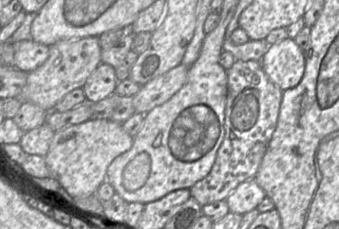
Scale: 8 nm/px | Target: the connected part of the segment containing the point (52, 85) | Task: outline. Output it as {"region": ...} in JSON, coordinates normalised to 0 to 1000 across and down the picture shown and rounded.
{"region":[[[245,162],[180,175],[145,210],[139,262],[83,319],[80,358],[59,432],[94,445],[150,489],[162,459],[204,402],[239,384],[257,345],[298,279],[298,205],[292,162]]]}

